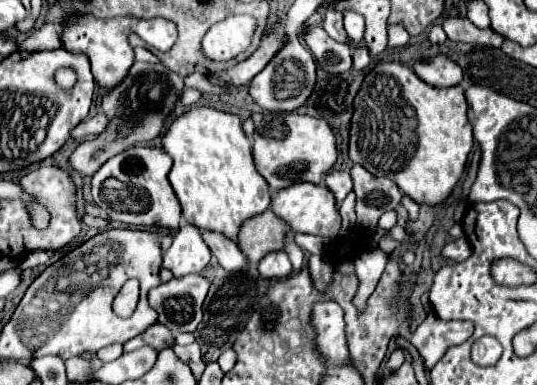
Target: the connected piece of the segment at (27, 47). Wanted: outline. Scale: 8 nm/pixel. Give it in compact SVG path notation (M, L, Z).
M43 25L39 31L35 31L31 37L27 37L19 49L23 51L49 51L49 49L61 49L61 35L55 25Z

